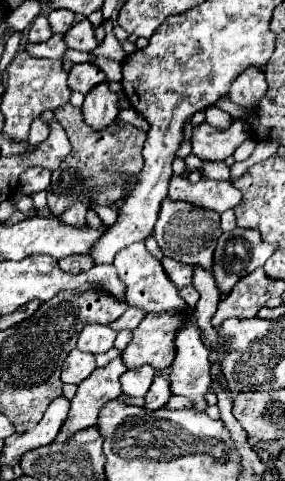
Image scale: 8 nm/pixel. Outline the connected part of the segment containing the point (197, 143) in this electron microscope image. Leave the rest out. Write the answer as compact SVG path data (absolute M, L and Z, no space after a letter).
M234 120L224 132L202 122L192 130L192 152L200 160L226 160L248 136L250 134L246 134L246 124L242 120Z

